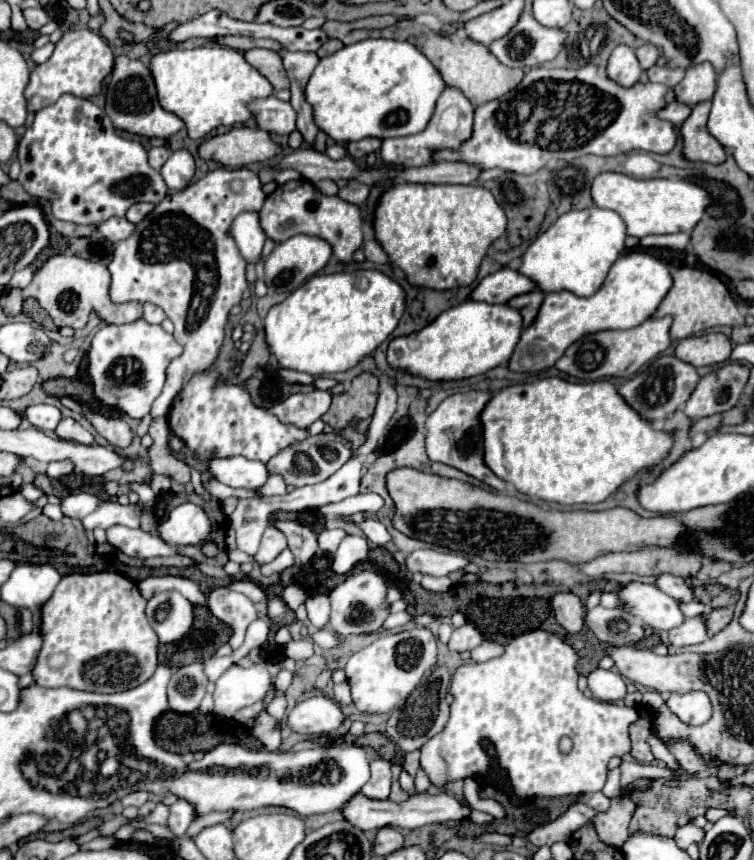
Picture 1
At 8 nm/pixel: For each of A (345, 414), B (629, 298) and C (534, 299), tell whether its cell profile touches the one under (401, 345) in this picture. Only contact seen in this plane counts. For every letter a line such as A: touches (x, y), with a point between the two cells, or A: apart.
A: apart
B: touches (514, 346)
C: touches (518, 311)

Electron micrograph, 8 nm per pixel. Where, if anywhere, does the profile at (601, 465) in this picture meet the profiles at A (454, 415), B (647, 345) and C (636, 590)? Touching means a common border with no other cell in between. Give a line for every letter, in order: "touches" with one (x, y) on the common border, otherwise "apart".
A: touches (482, 445)
B: touches (597, 380)
C: apart

